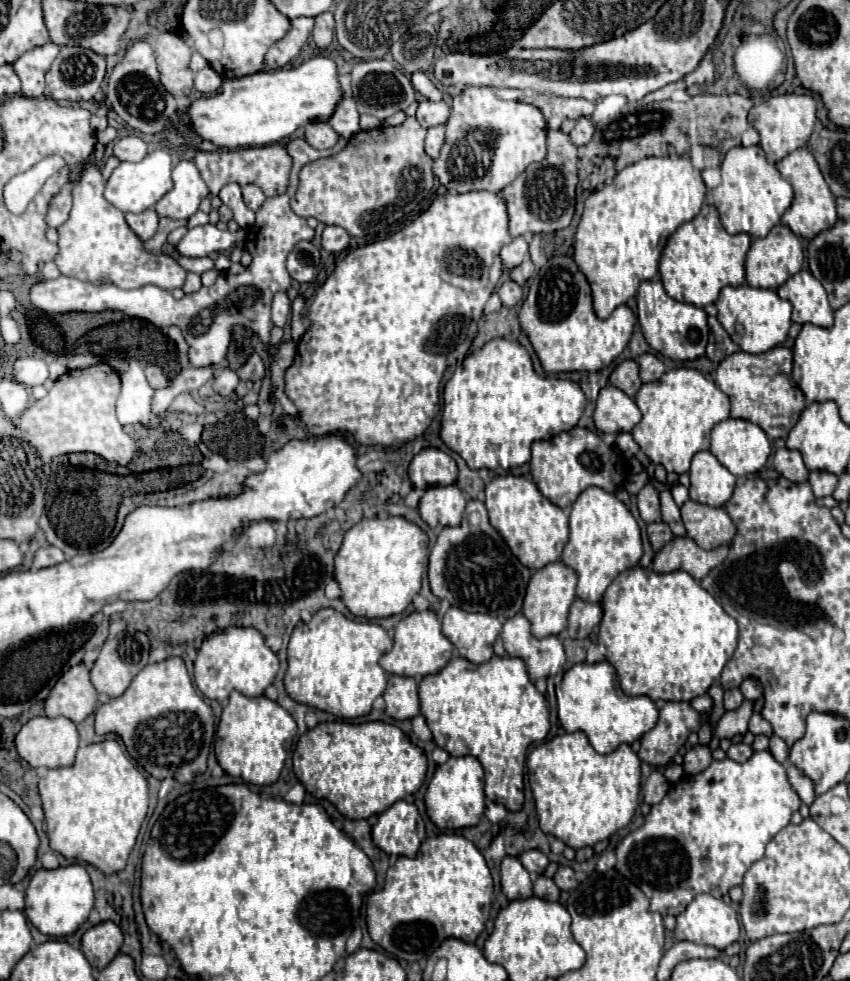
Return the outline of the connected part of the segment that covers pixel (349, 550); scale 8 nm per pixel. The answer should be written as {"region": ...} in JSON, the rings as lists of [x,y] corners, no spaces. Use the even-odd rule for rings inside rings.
{"region":[[[406,518],[360,520],[352,526],[336,554],[334,578],[342,590],[342,602],[360,618],[388,618],[404,612],[420,592],[422,574],[428,568],[428,536]]]}

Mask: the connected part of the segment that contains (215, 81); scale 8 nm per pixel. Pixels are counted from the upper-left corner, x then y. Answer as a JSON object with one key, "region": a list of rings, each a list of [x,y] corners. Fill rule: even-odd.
{"region":[[[206,66],[204,70],[200,70],[194,76],[194,88],[200,94],[214,94],[214,92],[218,92],[220,90],[220,84],[222,84],[222,78],[210,66]]]}

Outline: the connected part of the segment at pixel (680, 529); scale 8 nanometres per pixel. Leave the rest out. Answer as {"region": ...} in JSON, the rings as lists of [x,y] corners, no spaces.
{"region":[[[654,480],[654,486],[660,490],[660,500],[662,500],[662,520],[670,526],[670,530],[674,532],[674,536],[684,536],[686,534],[686,528],[682,524],[682,518],[680,518],[680,508],[676,506],[676,502],[672,500],[672,494],[670,494],[670,488],[656,482]]]}

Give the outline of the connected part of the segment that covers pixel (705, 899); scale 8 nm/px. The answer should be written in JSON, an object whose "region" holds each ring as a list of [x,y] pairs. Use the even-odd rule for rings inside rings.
{"region":[[[698,894],[688,908],[676,916],[676,928],[674,928],[676,940],[690,940],[700,946],[714,946],[716,950],[724,950],[732,942],[740,938],[740,924],[738,924],[738,912],[726,904],[724,900],[714,898],[712,894]]]}

